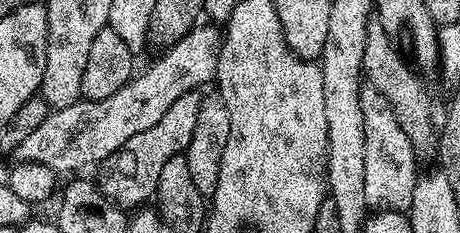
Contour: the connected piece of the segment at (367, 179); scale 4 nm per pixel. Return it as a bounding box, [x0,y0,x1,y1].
[359,93,420,212]

